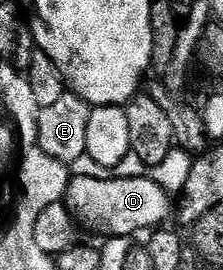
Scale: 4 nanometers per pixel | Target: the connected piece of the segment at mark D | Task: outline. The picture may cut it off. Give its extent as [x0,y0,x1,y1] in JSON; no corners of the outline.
[63,175,171,238]

